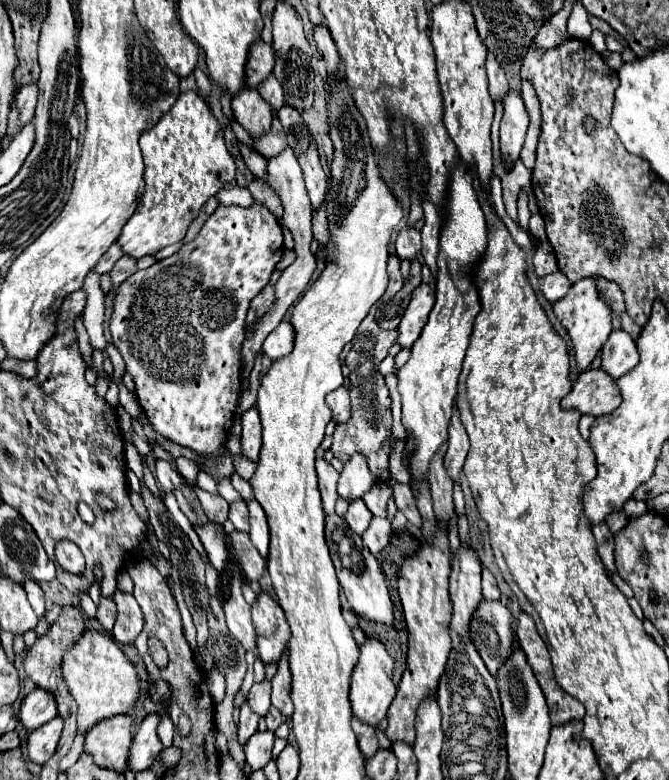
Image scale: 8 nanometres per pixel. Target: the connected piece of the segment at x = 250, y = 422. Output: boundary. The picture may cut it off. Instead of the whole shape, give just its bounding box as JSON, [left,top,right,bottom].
[240,409,262,463]

